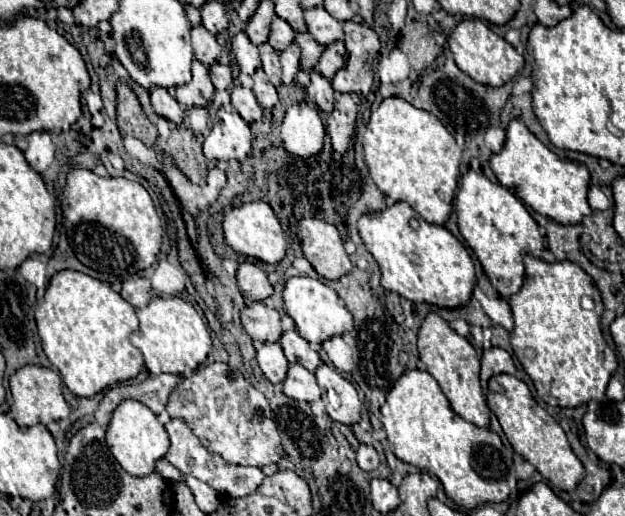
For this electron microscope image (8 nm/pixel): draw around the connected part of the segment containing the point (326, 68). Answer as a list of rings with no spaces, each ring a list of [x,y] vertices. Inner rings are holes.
[[[335,41],[335,43],[331,43],[331,45],[327,45],[327,47],[323,49],[321,59],[319,59],[319,63],[317,63],[315,69],[317,69],[321,75],[325,75],[327,79],[331,79],[331,77],[343,67],[345,55],[347,55],[345,43],[343,43],[343,41]]]

